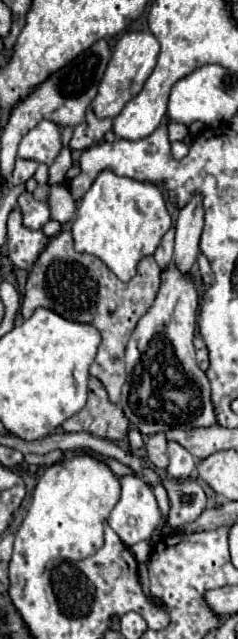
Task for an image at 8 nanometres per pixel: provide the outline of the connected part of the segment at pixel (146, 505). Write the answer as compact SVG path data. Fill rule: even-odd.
M122 477L122 497L112 509L108 523L118 533L124 545L132 547L138 541L150 539L160 525L160 509L152 489L138 477Z

